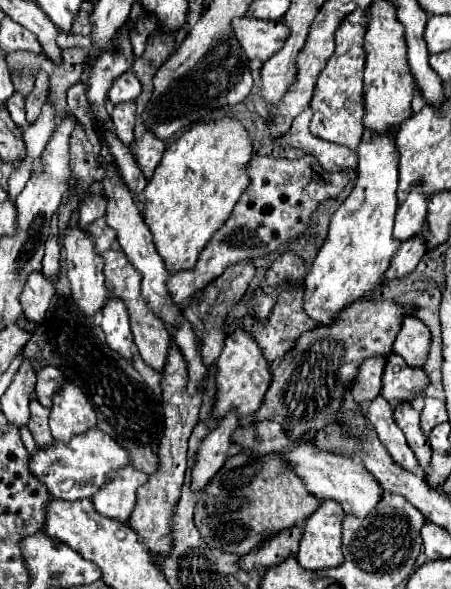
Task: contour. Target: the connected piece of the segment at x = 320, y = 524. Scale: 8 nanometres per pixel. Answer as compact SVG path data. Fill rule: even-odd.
M324 500L306 520L298 550L298 562L308 570L334 568L342 564L342 518L344 510L334 500Z

